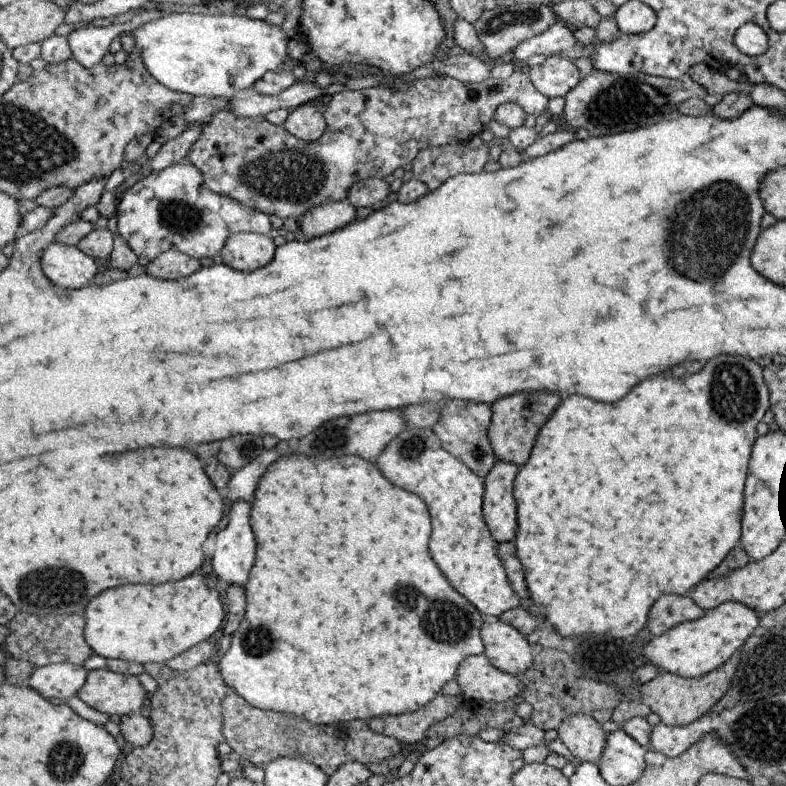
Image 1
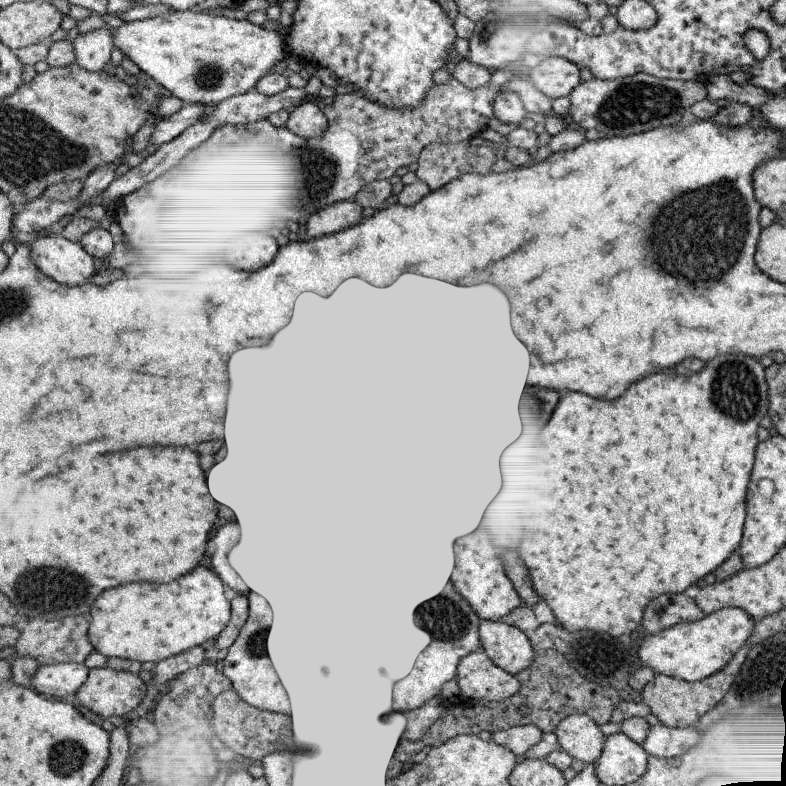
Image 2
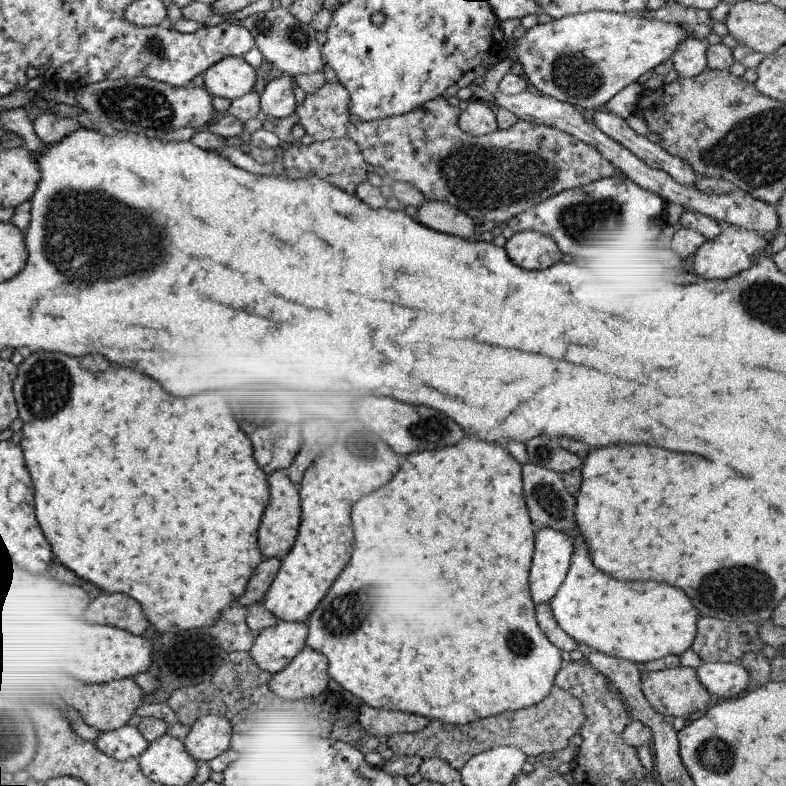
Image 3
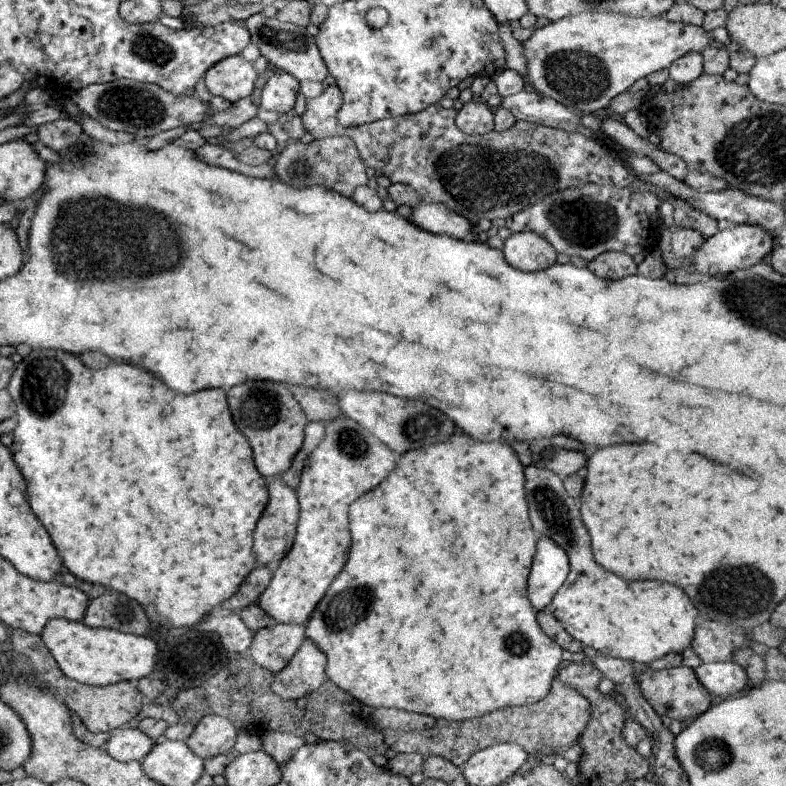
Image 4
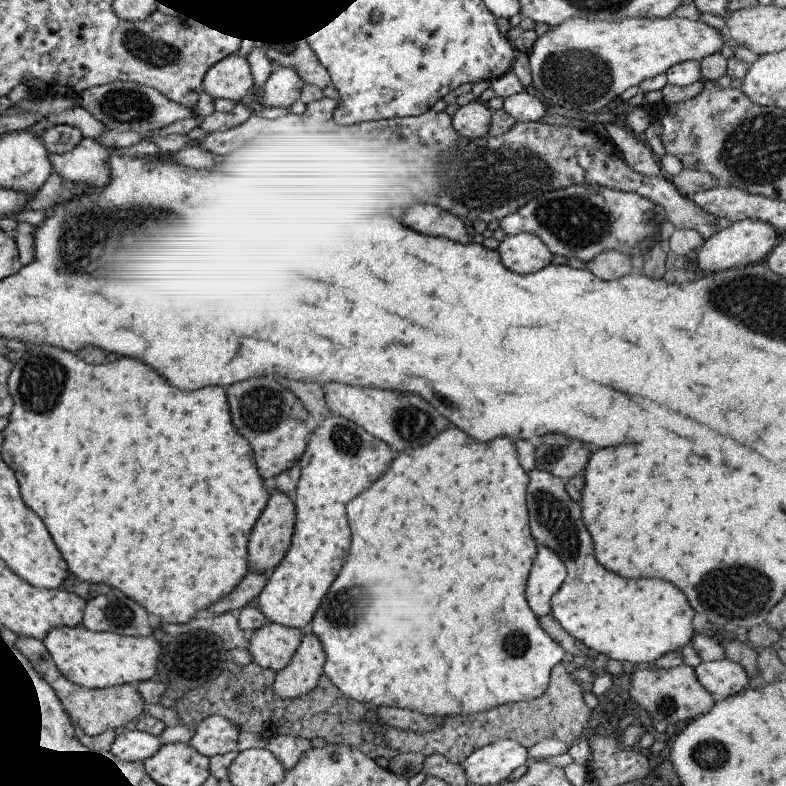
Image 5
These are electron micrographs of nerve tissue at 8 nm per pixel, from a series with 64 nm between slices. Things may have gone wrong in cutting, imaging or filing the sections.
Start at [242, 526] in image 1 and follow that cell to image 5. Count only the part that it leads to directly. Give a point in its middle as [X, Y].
[548, 571]

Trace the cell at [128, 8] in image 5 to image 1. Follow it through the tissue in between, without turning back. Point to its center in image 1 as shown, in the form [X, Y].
[634, 17]

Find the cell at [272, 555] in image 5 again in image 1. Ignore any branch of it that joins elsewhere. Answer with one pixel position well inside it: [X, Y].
[499, 508]

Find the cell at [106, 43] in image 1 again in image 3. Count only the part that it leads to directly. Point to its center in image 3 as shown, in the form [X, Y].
[689, 59]

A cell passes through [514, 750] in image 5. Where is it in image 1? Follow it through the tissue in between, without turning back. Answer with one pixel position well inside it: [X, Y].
[296, 783]

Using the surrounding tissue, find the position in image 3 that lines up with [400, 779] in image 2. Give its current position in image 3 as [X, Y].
[385, 779]

